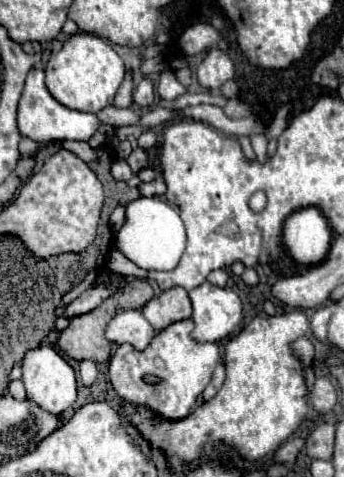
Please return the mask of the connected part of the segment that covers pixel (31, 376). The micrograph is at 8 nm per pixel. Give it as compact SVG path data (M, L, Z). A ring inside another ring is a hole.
M39 345L27 351L21 365L23 365L23 383L27 389L27 397L33 399L41 409L47 409L49 413L59 415L75 403L77 399L75 371L51 345Z

